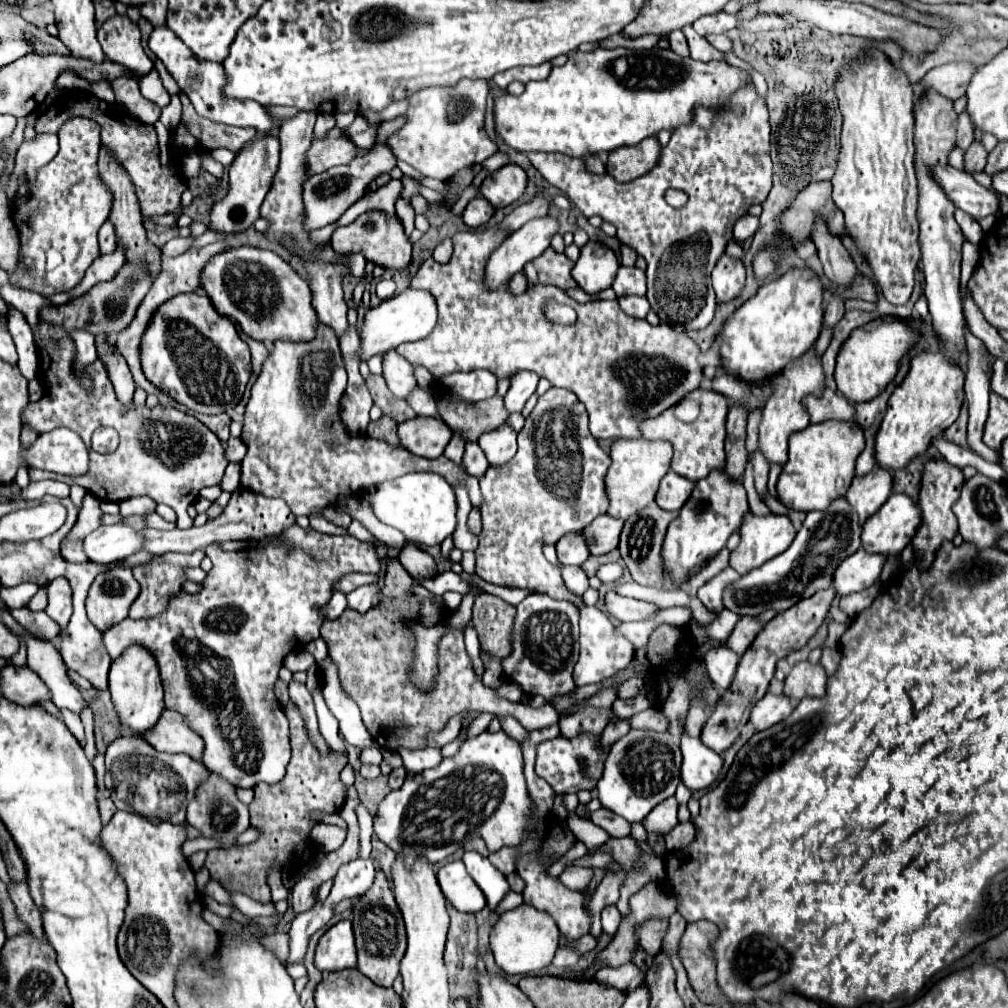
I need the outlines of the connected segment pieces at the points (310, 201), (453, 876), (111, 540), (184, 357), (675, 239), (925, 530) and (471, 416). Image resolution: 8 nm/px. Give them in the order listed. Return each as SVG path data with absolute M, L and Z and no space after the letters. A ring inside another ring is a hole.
M375 143L375 147L361 155L355 157L347 165L331 167L319 175L313 175L305 185L303 185L303 197L305 197L305 227L307 229L321 229L333 221L337 221L355 201L359 201L367 191L373 179L377 179L381 173L389 173L397 165L397 159L387 147L387 143Z
M451 861L437 871L439 887L445 899L463 913L477 913L485 907L485 897L481 889L473 883L463 861Z
M125 523L103 525L85 537L85 553L95 563L125 559L143 549L145 537Z
M181 293L167 299L159 305L141 337L141 367L145 377L169 393L181 405L187 405L193 411L217 415L225 411L225 405L237 405L243 397L245 385L251 375L251 357L247 343L239 337L235 323L219 315L207 295L199 293Z
M755 85L741 87L725 105L725 111L715 115L705 107L697 107L689 125L681 125L679 131L671 135L667 147L661 149L657 165L629 183L617 183L609 175L591 175L585 171L581 159L571 159L559 153L529 153L529 161L535 169L555 187L567 193L567 197L579 207L585 217L599 215L603 221L617 227L617 239L633 247L647 261L647 299L651 309L665 323L693 323L693 329L703 329L711 323L715 313L715 291L711 287L711 271L717 259L725 253L727 241L733 237L733 223L743 217L751 205L759 205L767 199L771 189L773 163L769 157L771 145L771 127L765 101L757 95ZM667 189L681 189L689 195L687 205L673 209L663 199Z
M943 457L941 459L927 459L923 463L923 481L921 481L921 489L919 489L919 501L917 501L917 507L921 511L921 525L911 541L911 545L915 547L915 555L919 559L923 559L923 561L919 561L919 565L923 569L927 565L931 565L941 541L953 539L957 535L957 519L955 519L955 513L951 511L951 507L959 499L963 483L965 483L963 471L959 467L947 463Z
M499 395L477 403L455 403L441 399L437 409L439 417L450 429L465 435L467 441L477 441L481 433L503 425L509 417L509 411L503 407L503 397Z

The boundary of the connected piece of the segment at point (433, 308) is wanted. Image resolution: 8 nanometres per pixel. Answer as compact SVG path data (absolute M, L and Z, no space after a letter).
M407 289L391 299L385 299L377 307L369 307L363 317L363 323L359 325L359 337L361 337L359 361L367 361L373 355L399 347L401 343L425 339L433 331L435 323L437 323L437 303L429 291Z

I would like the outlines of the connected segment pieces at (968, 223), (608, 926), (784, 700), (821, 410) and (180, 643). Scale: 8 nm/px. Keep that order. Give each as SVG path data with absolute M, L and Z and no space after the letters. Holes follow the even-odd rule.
M960 209L955 210L955 219L957 219L957 223L959 223L959 227L961 227L963 235L965 235L965 239L971 241L971 243L975 243L975 245L979 245L981 239L984 237L984 232L979 223L972 216Z
M615 905L611 907L605 907L603 909L603 915L601 915L601 925L603 925L603 931L609 933L609 935L615 935L617 933L617 927L621 922L621 913L618 909L615 909Z
M767 693L753 709L751 709L751 719L749 723L755 727L755 731L763 731L773 727L775 723L783 721L785 717L789 717L793 711L793 703L789 697L785 695L771 695Z
M825 389L821 399L819 397L807 397L805 407L811 415L811 423L821 423L827 419L851 421L855 417L855 407L843 395L837 395L831 389Z
M299 525L287 529L287 541L291 541L291 549L275 547L275 543L261 543L257 549L243 551L223 551L218 543L212 543L206 548L206 556L213 559L213 569L201 583L199 593L181 591L167 603L167 611L163 615L155 615L155 619L123 619L115 627L103 633L105 647L111 659L117 659L131 643L141 643L147 647L159 663L165 697L163 703L167 709L177 711L187 719L187 725L195 729L195 733L205 741L203 765L221 777L225 777L235 787L255 787L257 781L275 783L281 781L291 759L291 743L289 743L289 723L281 709L279 699L273 693L273 683L283 665L287 653L295 647L301 649L309 641L319 637L319 629L323 623L321 609L329 603L333 595L333 585L347 573L379 573L381 559L377 555L375 545L363 543L351 535L323 535L313 529L303 529ZM227 681L233 683L235 697L243 703L247 717L242 722L242 728L253 735L255 749L249 749L247 765L239 765L233 759L231 743L221 735L217 713L209 703L203 701L201 695L217 695L225 693Z

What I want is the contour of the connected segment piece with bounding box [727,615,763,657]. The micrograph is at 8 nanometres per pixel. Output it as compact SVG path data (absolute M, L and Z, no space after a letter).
M743 615L743 617L737 621L733 633L729 635L727 645L741 657L741 655L747 651L747 647L753 643L755 635L757 635L761 629L763 629L763 623L761 623L757 617Z

